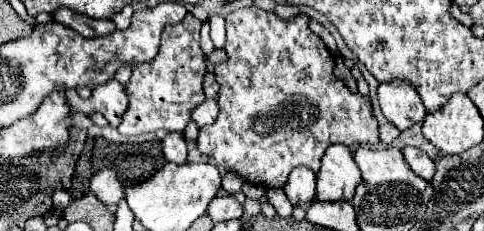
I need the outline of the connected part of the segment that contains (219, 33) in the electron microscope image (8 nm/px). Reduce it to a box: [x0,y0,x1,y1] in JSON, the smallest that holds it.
[209,16,225,48]

